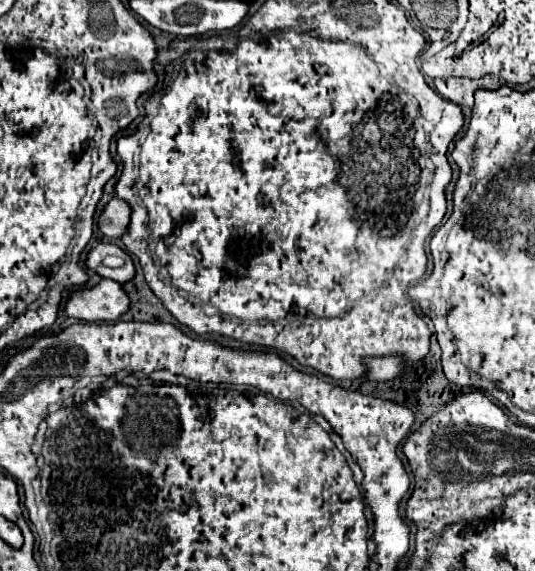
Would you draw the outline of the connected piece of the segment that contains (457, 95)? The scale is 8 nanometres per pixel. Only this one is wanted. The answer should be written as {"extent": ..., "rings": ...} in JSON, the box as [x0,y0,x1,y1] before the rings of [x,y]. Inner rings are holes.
{"extent":[435,77,505,107],"rings":[[[449,77],[449,79],[435,79],[435,89],[437,93],[459,105],[459,107],[471,107],[473,103],[473,93],[477,89],[497,89],[501,87],[505,81],[499,77],[481,77],[481,79],[465,79],[465,77]]]}

